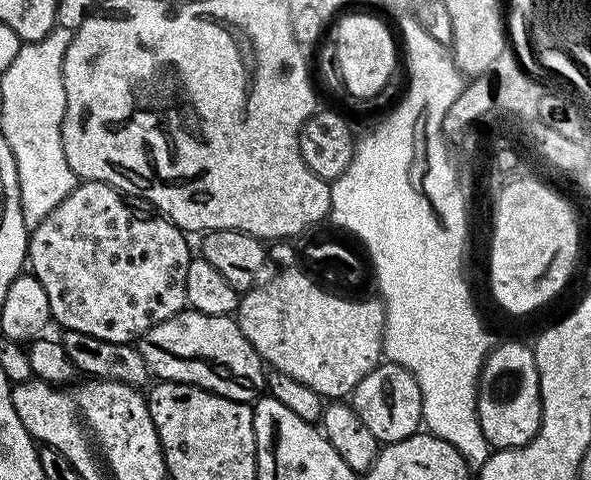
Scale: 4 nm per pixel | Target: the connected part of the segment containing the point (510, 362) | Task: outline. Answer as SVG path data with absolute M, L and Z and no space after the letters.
M506 342L493 347L479 376L477 409L480 428L491 447L514 450L528 445L538 435L542 423L542 397L534 351L529 345Z

